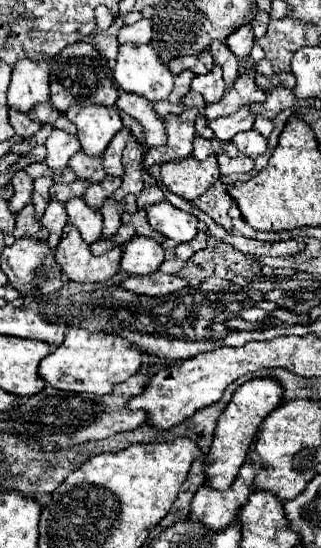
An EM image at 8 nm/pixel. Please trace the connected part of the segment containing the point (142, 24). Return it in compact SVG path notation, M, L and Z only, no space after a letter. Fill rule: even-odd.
M139 19L135 25L121 29L117 35L117 41L119 41L119 45L123 45L123 43L135 43L135 45L149 43L151 41L151 19Z

